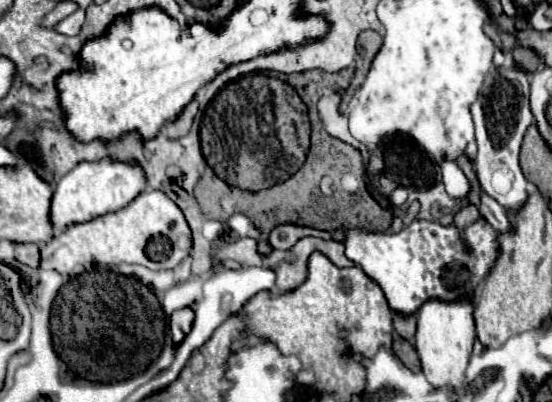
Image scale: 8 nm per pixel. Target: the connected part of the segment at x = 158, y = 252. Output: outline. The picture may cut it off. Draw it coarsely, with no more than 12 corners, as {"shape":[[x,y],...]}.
{"shape":[[143,190],[117,212],[67,226],[41,268],[91,262],[175,268],[191,250],[177,204]]}

